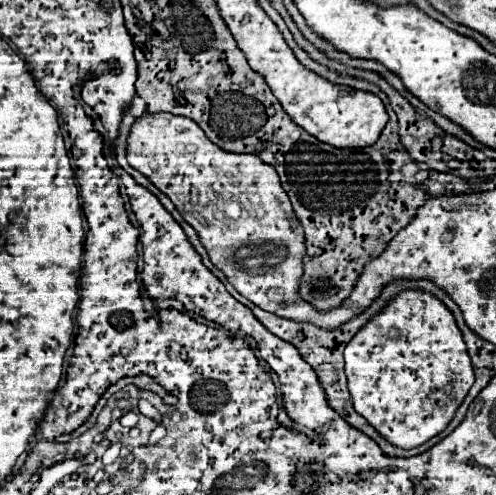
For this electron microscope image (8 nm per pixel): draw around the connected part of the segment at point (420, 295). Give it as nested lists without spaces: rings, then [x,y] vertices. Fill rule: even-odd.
[[[404,289],[394,295],[386,307],[376,313],[346,345],[344,349],[348,389],[354,401],[354,409],[378,429],[382,437],[390,443],[412,449],[438,435],[454,417],[456,409],[464,401],[466,393],[474,383],[474,369],[470,355],[466,353],[464,337],[454,321],[454,315],[448,307],[430,291],[422,289]],[[448,389],[446,399],[432,399],[432,391]]]

